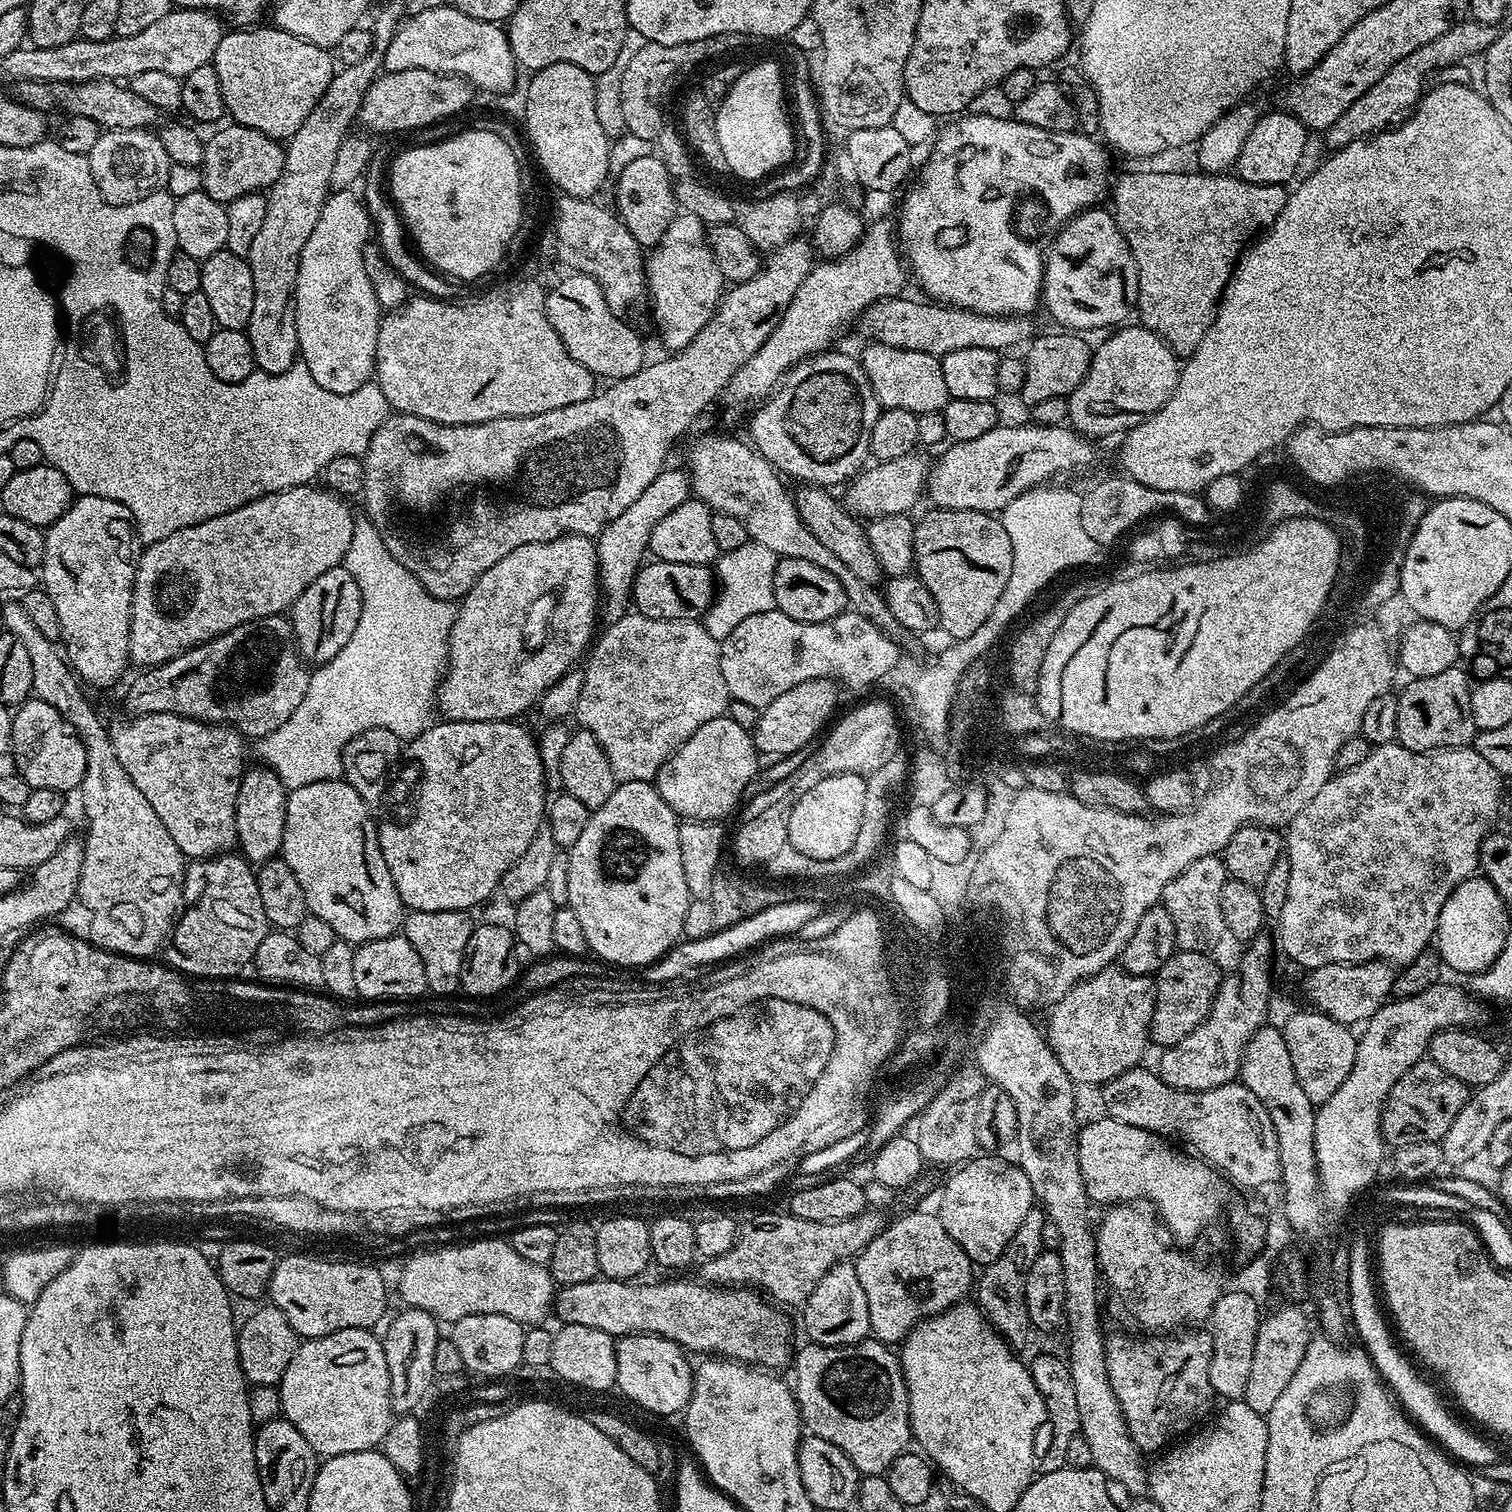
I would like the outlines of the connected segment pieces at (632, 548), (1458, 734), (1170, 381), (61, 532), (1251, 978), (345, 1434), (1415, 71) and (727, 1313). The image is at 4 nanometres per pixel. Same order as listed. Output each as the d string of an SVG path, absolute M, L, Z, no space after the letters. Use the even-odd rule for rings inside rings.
M665 467L664 471L658 474L658 478L654 478L654 482L650 482L650 486L642 490L641 496L626 511L618 514L618 518L614 518L614 522L607 524L595 537L596 561L600 563L600 591L602 593L598 616L605 625L618 622L618 618L622 618L630 611L632 579L645 559L643 558L644 552L646 556L649 551L648 543L654 526L658 526L658 522L662 522L662 518L666 518L666 514L670 514L674 506L689 499L689 473L684 470L679 472L678 469L672 467Z
M1455 666L1429 677L1409 679L1404 693L1399 693L1396 740L1403 748L1415 752L1434 752L1446 748L1466 748L1475 741L1478 731L1470 710L1470 676L1463 667Z
M1121 327L1119 330L1105 335L1108 337L1100 345L1098 343L1095 345L1092 353L1092 368L1096 370L1089 370L1083 382L1072 391L1071 396L1067 397L1069 420L1067 423L1082 436L1097 438L1096 436L1110 435L1115 430L1116 424L1112 420L1104 420L1104 416L1136 416L1132 418L1151 416L1168 401L1170 394L1174 394L1176 383L1180 380L1182 364L1171 346L1146 327L1128 327Z
M77 495L66 510L66 514L62 514L62 518L58 518L58 522L51 524L45 531L44 562L38 569L38 576L42 581L42 591L48 595L50 602L54 602L54 610L58 610L60 634L63 643L68 643L66 659L71 664L72 671L85 685L93 684L96 688L108 688L123 674L124 667L129 667L128 643L130 642L130 626L132 625L132 591L134 590L134 578L136 577L136 567L140 561L141 551L140 534L136 531L136 521L132 519L132 512L126 510L126 506L122 506L122 502L110 498Z
M1261 934L1254 937L1252 940L1247 941L1244 953L1240 956L1240 961L1236 964L1236 969L1232 973L1225 975L1220 981L1220 989L1218 994L1214 998L1214 1002L1210 1006L1208 1011L1208 1017L1203 1020L1203 1022L1196 1027L1194 1030L1190 1030L1190 1034L1186 1034L1186 1038L1182 1038L1182 1042L1165 1047L1164 1052L1160 1056L1160 1068L1158 1067L1158 1075L1169 1088L1178 1088L1181 1092L1205 1092L1211 1088L1217 1088L1223 1084L1231 1084L1233 1081L1239 1077L1240 1074L1240 1061L1244 1059L1244 1051L1247 1050L1248 1044L1252 1041L1252 1036L1259 1028L1265 1027L1267 1018L1267 1002L1270 1001L1270 996L1274 993L1274 986L1272 986L1272 944L1274 948L1274 940L1267 936L1267 934Z
M347 1328L300 1342L286 1372L282 1374L278 1391L283 1419L296 1427L298 1434L310 1442L320 1458L379 1449L394 1419L384 1346L381 1337L366 1328Z
M1471 18L1461 19L1453 24L1438 38L1434 38L1434 42L1414 50L1414 54L1410 54L1394 66L1390 66L1390 70L1386 70L1386 74L1382 74L1382 78L1378 78L1378 82L1374 82L1374 86L1370 86L1370 90L1366 90L1366 94L1362 94L1360 98L1350 102L1350 106L1342 116L1323 133L1325 146L1328 147L1328 150L1344 148L1352 140L1367 138L1403 121L1420 103L1420 98L1426 91L1424 79L1435 68L1456 64L1459 60L1474 55L1475 52L1483 53L1493 39L1494 32L1489 25L1477 24Z
M597 1278L569 1284L555 1293L554 1316L560 1319L561 1325L590 1326L613 1338L636 1336L639 1332L661 1336L680 1345L689 1354L704 1352L700 1354L739 1360L742 1364L759 1366L764 1370L780 1370L784 1363L784 1367L789 1363L794 1352L792 1324L783 1307L769 1302L759 1291L747 1286L717 1286L697 1280L660 1280L657 1284L640 1284L644 1282Z

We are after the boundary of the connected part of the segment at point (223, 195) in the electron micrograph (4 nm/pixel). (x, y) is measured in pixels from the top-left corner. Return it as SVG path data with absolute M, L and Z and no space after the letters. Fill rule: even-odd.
M235 122L229 125L229 128L217 127L217 132L212 137L207 137L204 160L198 169L198 176L203 180L202 190L223 205L239 196L264 192L271 188L273 182L282 174L284 165L281 141Z

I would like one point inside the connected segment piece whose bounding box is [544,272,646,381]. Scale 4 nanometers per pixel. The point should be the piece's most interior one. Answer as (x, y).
(593, 334)

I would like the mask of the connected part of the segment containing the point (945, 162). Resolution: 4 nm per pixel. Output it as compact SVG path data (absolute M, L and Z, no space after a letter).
M960 114L949 119L948 124L935 133L931 141L932 153L928 161L920 168L920 177L916 185L904 196L900 204L900 224L898 220L898 248L910 269L910 276L920 283L925 297L933 301L947 304L954 308L964 308L967 312L977 312L987 316L1028 316L1035 310L1036 304L1041 303L1044 286L1044 254L1045 249L1041 242L1047 241L1056 235L1072 217L1088 208L1097 207L1100 200L1105 199L1110 188L1110 175L1108 176L1108 152L1099 139L1091 140L1091 135L1080 130L1070 132L1047 132L1036 126L1023 124L1020 120L1009 118L1003 120L1000 116L968 116Z

